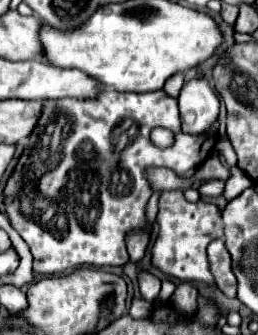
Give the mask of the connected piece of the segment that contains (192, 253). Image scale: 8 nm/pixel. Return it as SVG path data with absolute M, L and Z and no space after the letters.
M165 191L159 197L159 233L153 243L153 265L179 281L213 283L207 263L207 245L223 235L221 211L213 203L189 203L181 191Z

